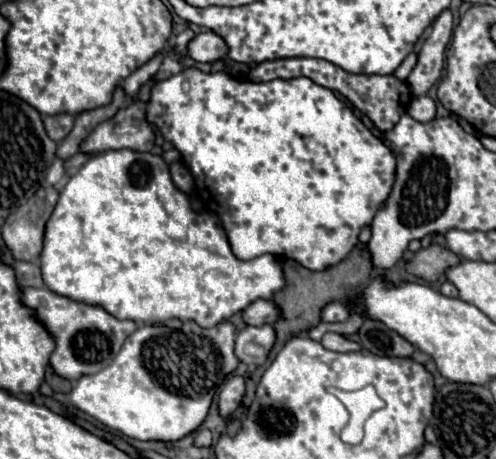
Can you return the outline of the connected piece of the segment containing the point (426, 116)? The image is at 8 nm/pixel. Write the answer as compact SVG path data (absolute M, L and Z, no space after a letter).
M416 96L408 106L408 114L418 122L430 122L436 116L436 104L430 96Z

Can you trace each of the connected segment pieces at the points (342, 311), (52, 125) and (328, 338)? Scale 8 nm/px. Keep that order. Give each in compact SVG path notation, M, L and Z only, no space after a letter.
M330 302L322 310L322 322L344 322L348 320L348 316L350 316L350 310L342 302Z
M56 114L56 116L44 116L44 126L46 126L46 132L48 136L60 144L72 130L74 126L74 116L70 114Z
M326 332L326 334L324 334L322 346L328 348L328 350L334 350L334 352L358 352L358 350L362 348L358 342L346 340L344 336L334 334L334 332Z

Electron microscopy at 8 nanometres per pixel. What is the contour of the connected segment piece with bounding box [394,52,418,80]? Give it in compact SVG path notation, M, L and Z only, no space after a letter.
M416 52L408 54L408 56L406 56L406 60L396 68L394 76L396 76L396 78L400 78L400 80L406 80L406 78L408 78L408 74L412 72L412 68L416 66L416 60L418 60L418 54L416 54Z

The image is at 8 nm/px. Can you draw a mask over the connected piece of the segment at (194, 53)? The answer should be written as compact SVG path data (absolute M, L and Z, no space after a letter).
M204 32L204 34L194 36L194 40L188 44L188 56L194 58L196 62L212 64L212 62L228 56L228 46L214 32Z

